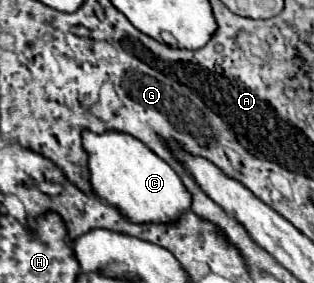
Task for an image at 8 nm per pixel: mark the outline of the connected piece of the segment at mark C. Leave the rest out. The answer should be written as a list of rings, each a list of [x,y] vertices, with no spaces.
[[[83,130],[83,150],[89,158],[89,182],[95,196],[117,208],[129,222],[173,224],[191,208],[193,198],[179,174],[131,134],[119,130],[95,134],[91,130]]]

